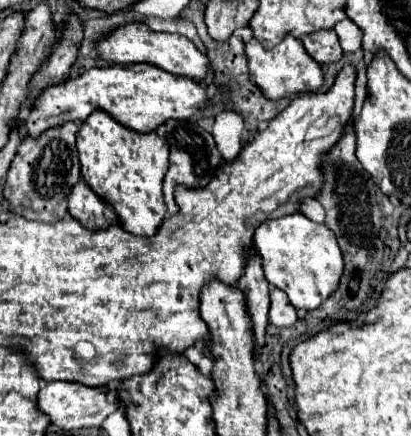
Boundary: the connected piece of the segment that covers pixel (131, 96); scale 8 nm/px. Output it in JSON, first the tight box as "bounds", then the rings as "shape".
{"bounds":[22,63,210,137],"shape":[[[136,63],[136,65],[106,65],[94,67],[76,79],[68,79],[62,85],[52,85],[44,89],[36,99],[30,115],[22,123],[22,131],[30,137],[38,137],[42,131],[62,125],[66,121],[82,123],[98,107],[110,113],[122,125],[150,133],[158,125],[170,119],[190,119],[210,105],[206,85],[190,77],[172,75],[156,65]]]}

